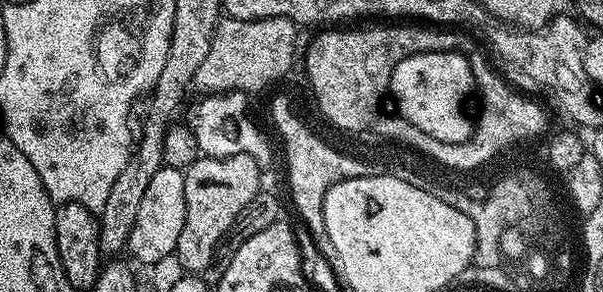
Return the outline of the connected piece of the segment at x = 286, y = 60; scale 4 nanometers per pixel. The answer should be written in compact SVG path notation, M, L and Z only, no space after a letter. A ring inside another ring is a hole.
M277 16L267 20L235 20L226 18L219 23L214 32L211 49L208 56L200 65L200 70L195 74L193 83L202 87L206 94L217 94L219 92L244 92L253 94L261 88L269 86L273 80L278 80L294 64L294 55L298 52L299 25L294 21Z

